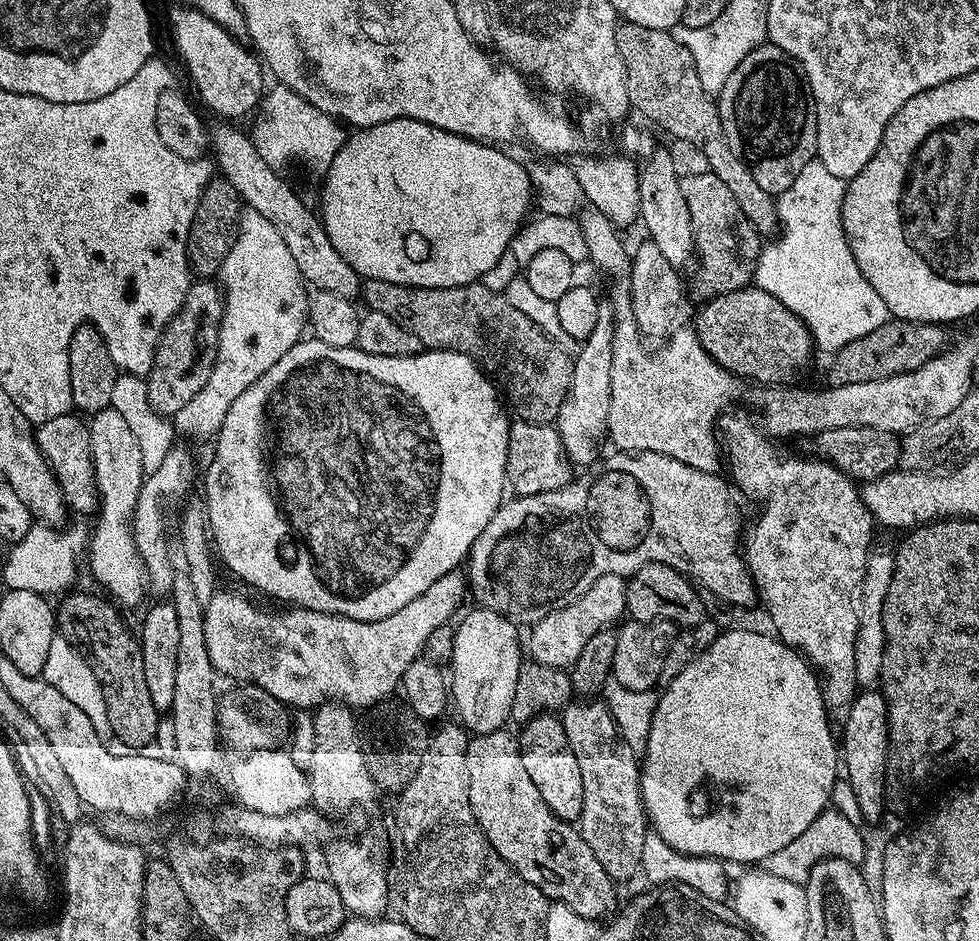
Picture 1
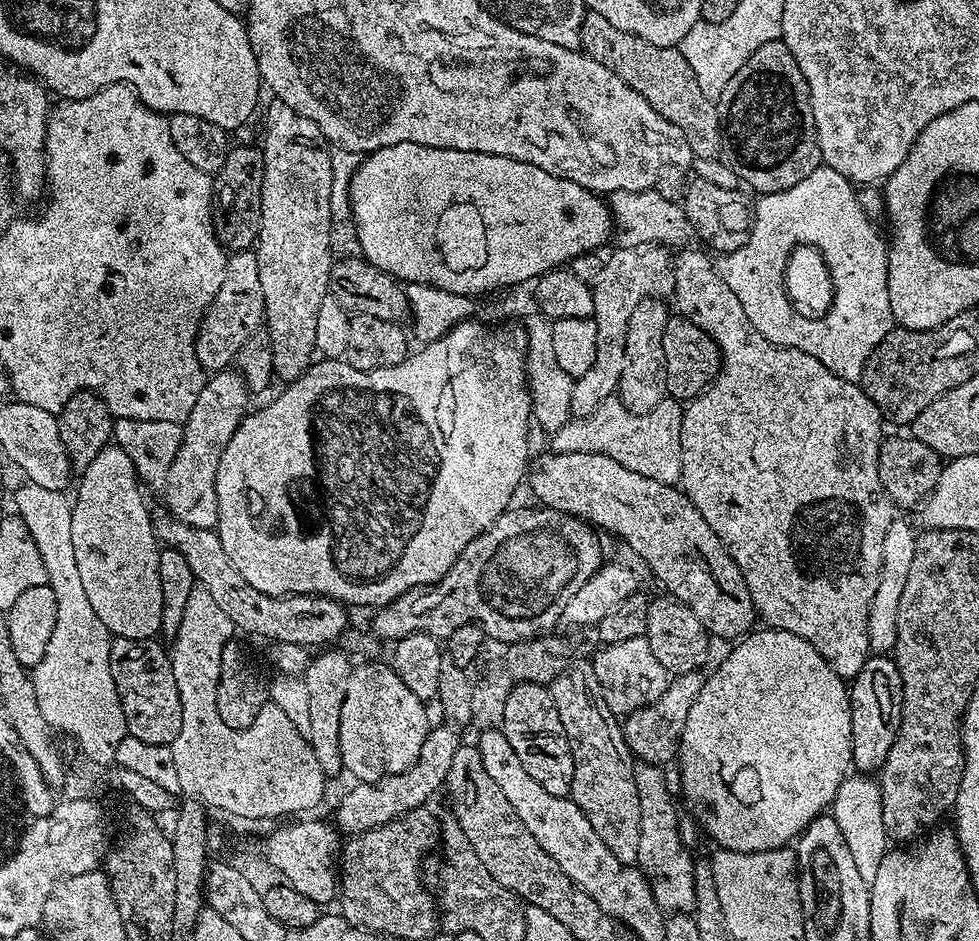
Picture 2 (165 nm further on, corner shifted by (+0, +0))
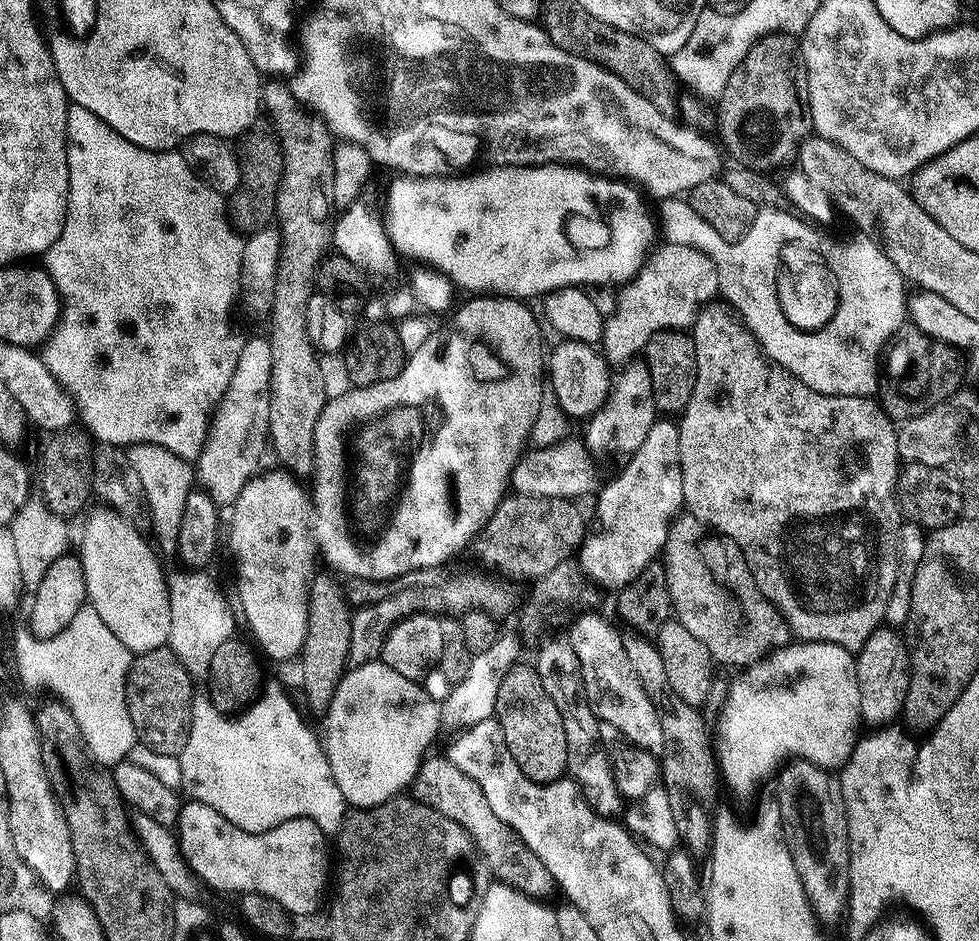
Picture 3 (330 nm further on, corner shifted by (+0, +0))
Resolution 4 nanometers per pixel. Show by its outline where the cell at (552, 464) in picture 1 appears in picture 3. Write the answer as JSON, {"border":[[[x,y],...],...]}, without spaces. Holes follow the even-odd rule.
{"border":[[[681,514],[668,525],[662,563],[675,619],[686,626],[686,630],[690,630],[690,634],[694,634],[702,646],[706,646],[717,665],[733,664],[736,670],[743,670],[750,664],[757,664],[769,652],[777,652],[789,643],[790,629],[784,621],[784,615],[760,593],[760,587],[754,582],[739,546],[727,536],[712,531],[691,514]]]}

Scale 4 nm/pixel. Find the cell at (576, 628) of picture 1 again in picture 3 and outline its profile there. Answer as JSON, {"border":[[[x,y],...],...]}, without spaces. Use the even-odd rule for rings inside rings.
{"border":[[[657,418],[650,426],[650,434],[646,434],[646,442],[628,461],[596,500],[600,532],[585,535],[578,549],[579,571],[594,583],[613,590],[625,588],[663,553],[668,525],[684,508],[679,423],[672,418]]]}

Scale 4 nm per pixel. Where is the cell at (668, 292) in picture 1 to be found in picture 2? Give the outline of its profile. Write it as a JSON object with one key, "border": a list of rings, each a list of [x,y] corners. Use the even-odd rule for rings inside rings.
{"border":[[[649,298],[634,306],[630,322],[626,326],[626,354],[622,366],[622,378],[618,395],[622,403],[631,412],[646,414],[666,399],[668,383],[666,382],[666,354],[662,350],[662,334],[666,331],[666,322],[670,315],[663,299]]]}

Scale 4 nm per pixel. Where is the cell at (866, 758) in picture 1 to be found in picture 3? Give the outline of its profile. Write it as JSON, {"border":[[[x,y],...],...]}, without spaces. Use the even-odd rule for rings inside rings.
{"border":[[[881,626],[866,638],[854,656],[858,694],[860,695],[860,719],[868,726],[888,726],[904,711],[904,696],[908,692],[910,653],[903,635],[892,628]]]}

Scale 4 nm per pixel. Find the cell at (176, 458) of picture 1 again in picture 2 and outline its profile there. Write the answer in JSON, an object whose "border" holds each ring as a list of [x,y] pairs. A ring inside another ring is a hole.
{"border":[[[239,371],[214,372],[205,379],[198,394],[198,402],[194,402],[194,410],[190,410],[188,419],[182,425],[182,446],[174,458],[174,466],[170,466],[170,474],[162,489],[169,514],[174,519],[181,520],[181,525],[189,528],[216,527],[218,462],[222,462],[222,450],[226,450],[226,442],[230,442],[234,430],[238,430],[249,411],[248,399],[248,383]]]}

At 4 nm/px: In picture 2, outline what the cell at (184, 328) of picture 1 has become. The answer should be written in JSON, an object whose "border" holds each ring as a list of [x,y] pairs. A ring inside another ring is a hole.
{"border":[[[255,251],[232,252],[224,271],[222,284],[204,311],[196,335],[196,357],[205,373],[225,371],[228,364],[239,357],[245,344],[253,339],[256,330],[264,324],[262,282],[258,282],[258,258]]]}

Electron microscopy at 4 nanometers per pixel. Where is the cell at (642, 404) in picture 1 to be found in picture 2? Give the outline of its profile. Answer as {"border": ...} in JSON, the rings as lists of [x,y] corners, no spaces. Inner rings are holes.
{"border":[[[613,394],[594,410],[589,416],[572,418],[551,433],[550,445],[553,452],[593,452],[594,454],[606,454],[614,458],[626,470],[634,470],[634,474],[646,474],[646,478],[658,478],[658,482],[676,484],[682,470],[682,446],[680,435],[682,434],[682,418],[684,408],[681,401],[675,398],[666,398],[654,406],[646,414],[631,412],[619,398]]]}

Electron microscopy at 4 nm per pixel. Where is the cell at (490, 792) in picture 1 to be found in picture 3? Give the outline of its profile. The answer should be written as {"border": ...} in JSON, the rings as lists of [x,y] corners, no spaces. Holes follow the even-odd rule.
{"border":[[[446,758],[423,761],[416,779],[410,785],[410,795],[412,799],[438,810],[438,814],[446,814],[446,818],[458,822],[458,826],[470,834],[488,863],[491,875],[499,883],[509,884],[511,888],[537,898],[548,898],[551,892],[557,891],[550,870],[542,866],[542,858],[538,858],[538,854],[534,854],[534,850],[530,850],[530,846],[526,846],[526,842],[522,842],[522,838],[518,838],[518,834],[510,830],[510,826],[506,826],[498,814],[494,814],[494,810],[490,810],[490,802],[486,802],[486,794],[482,794],[478,782],[474,782],[474,778],[466,778],[466,774],[462,774],[462,770],[458,770],[458,766]]]}

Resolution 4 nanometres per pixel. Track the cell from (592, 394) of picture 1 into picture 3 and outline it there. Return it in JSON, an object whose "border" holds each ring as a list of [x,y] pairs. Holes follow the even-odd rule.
{"border":[[[661,243],[645,259],[639,272],[619,289],[616,298],[614,314],[607,316],[604,322],[604,333],[599,342],[602,355],[609,365],[627,366],[643,353],[648,344],[648,337],[653,332],[667,332],[669,330],[691,329],[696,315],[705,304],[715,301],[720,292],[720,279],[716,273],[714,262],[702,250],[685,244]]]}

